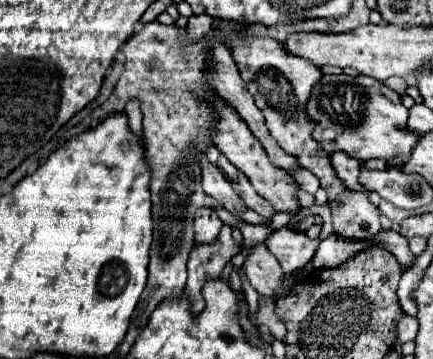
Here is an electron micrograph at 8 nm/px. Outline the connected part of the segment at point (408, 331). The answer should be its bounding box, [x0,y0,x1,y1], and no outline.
[397,315,417,343]

